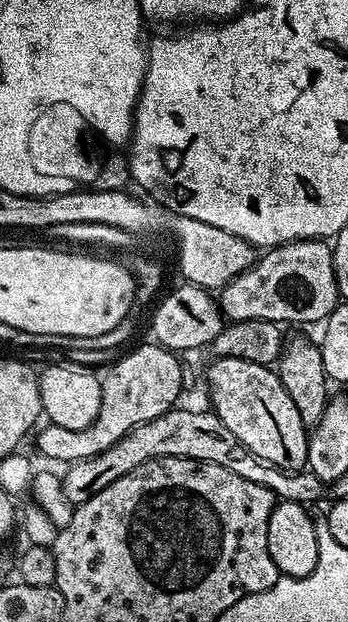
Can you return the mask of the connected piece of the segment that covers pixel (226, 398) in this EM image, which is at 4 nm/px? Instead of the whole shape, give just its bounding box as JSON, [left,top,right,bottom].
[209,358,310,470]

